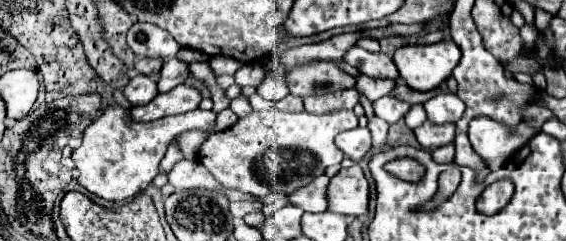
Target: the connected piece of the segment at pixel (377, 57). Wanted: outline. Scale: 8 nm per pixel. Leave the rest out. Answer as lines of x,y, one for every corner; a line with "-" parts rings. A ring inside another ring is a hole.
353,45
345,57
345,63
357,67
361,73
371,75
371,77
391,77
395,81
401,81
397,75
397,67
393,65
393,59
383,53
369,53
357,45

